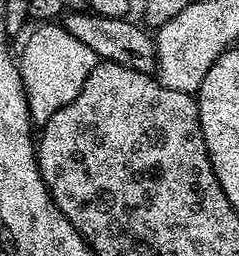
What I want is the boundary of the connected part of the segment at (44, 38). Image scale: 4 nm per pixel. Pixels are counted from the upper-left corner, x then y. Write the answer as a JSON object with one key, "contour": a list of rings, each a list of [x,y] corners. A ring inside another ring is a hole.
{"contour":[[[42,22],[26,40],[22,48],[22,60],[17,61],[18,71],[22,73],[22,85],[26,91],[26,101],[30,107],[30,119],[35,125],[41,126],[56,114],[84,86],[88,74],[100,63],[97,56],[84,42],[76,42],[72,34],[63,30],[61,23]]]}

